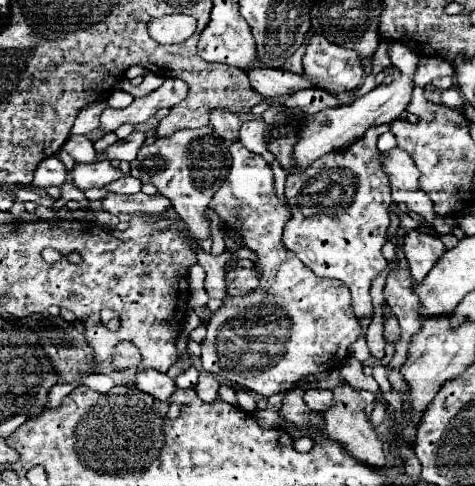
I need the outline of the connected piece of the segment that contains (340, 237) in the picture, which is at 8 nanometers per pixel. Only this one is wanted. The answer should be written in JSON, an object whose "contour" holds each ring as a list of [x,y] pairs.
{"contour":[[[388,125],[372,127],[354,145],[326,153],[306,169],[306,173],[322,173],[322,177],[328,177],[330,187],[326,193],[306,195],[306,173],[288,175],[286,185],[290,219],[282,235],[284,247],[296,253],[318,277],[334,277],[342,281],[352,293],[352,309],[360,319],[370,319],[374,315],[370,285],[388,267],[388,261],[382,257],[382,247],[388,241],[388,209],[392,201],[388,177],[376,147],[376,137],[384,131],[388,131]]]}

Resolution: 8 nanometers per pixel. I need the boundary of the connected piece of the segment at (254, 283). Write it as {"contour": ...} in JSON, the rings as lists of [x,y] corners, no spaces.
{"contour":[[[232,269],[226,273],[226,287],[230,295],[246,295],[260,285],[256,269]]]}

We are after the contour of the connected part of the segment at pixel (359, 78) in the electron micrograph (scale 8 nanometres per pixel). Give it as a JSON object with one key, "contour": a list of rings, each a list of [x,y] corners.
{"contour":[[[322,35],[310,37],[302,63],[304,75],[308,75],[318,89],[330,93],[356,89],[364,83],[364,65],[358,53],[330,43]]]}

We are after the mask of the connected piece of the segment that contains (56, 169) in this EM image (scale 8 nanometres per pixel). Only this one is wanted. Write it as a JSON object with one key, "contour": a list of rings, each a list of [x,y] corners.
{"contour":[[[52,155],[52,157],[46,157],[44,161],[40,161],[38,169],[34,171],[34,181],[32,185],[34,187],[62,187],[64,181],[68,179],[68,171],[64,169],[62,161]]]}

